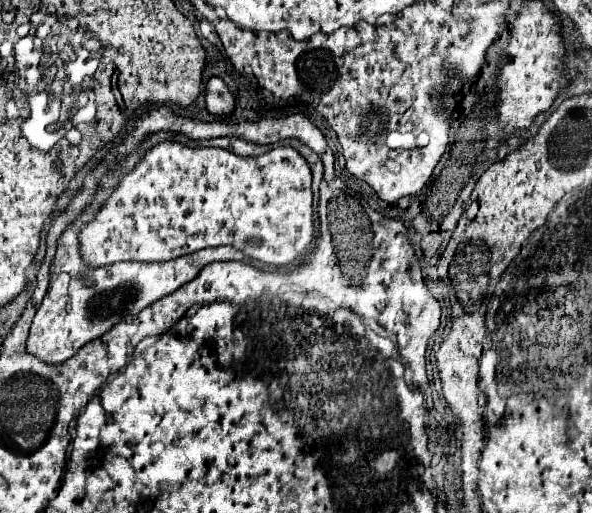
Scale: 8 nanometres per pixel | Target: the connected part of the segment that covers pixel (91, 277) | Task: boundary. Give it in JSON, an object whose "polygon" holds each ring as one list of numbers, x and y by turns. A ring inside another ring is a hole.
{"polygon":[[81,215,61,233,57,239,57,255,51,263,51,285,53,281,65,273,69,277,69,285,65,291,53,293,49,285,47,295,37,309,37,315,31,323,31,331,25,343,27,353,35,355,43,363,59,365,73,357,85,343,101,337,113,325,117,325,125,315,135,315,161,297,173,293,181,285,193,281,201,269,215,261,241,261,241,251,235,247,213,247,203,249,185,257,177,257,165,263,113,263,101,269,89,269,77,249,77,233,81,231],[55,265,55,271,53,271]]}

